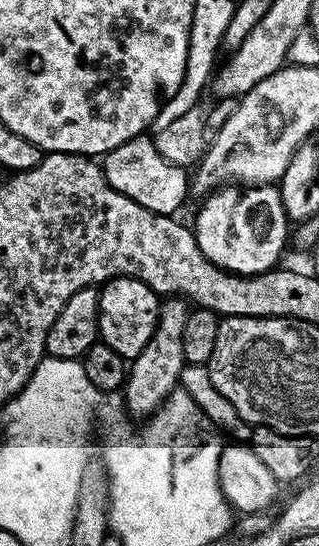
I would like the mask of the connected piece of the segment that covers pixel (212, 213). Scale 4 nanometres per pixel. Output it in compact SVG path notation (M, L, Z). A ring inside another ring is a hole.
M257 185L254 187L220 187L210 194L202 202L203 205L199 209L199 214L195 217L195 225L193 224L193 232L197 243L201 247L201 251L205 256L215 264L218 269L225 269L228 273L237 273L241 277L256 277L259 273L267 273L270 269L276 268L280 264L279 256L283 253L283 248L286 247L287 241L289 245L289 222L287 220L287 212L283 206L283 200L279 194L278 188L275 185Z

